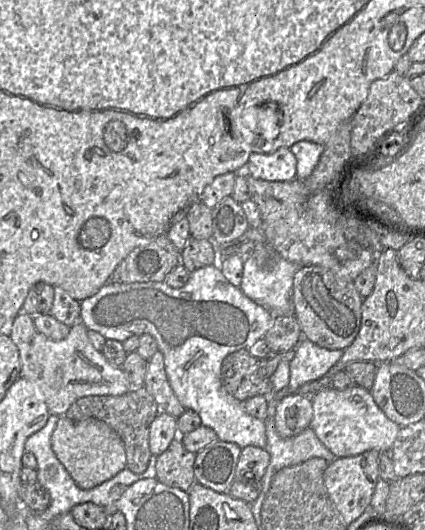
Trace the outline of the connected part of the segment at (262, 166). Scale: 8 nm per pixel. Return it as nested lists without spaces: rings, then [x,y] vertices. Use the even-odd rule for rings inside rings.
[[[288,147],[272,153],[252,152],[247,165],[249,175],[267,181],[289,181],[296,178],[296,157]]]

